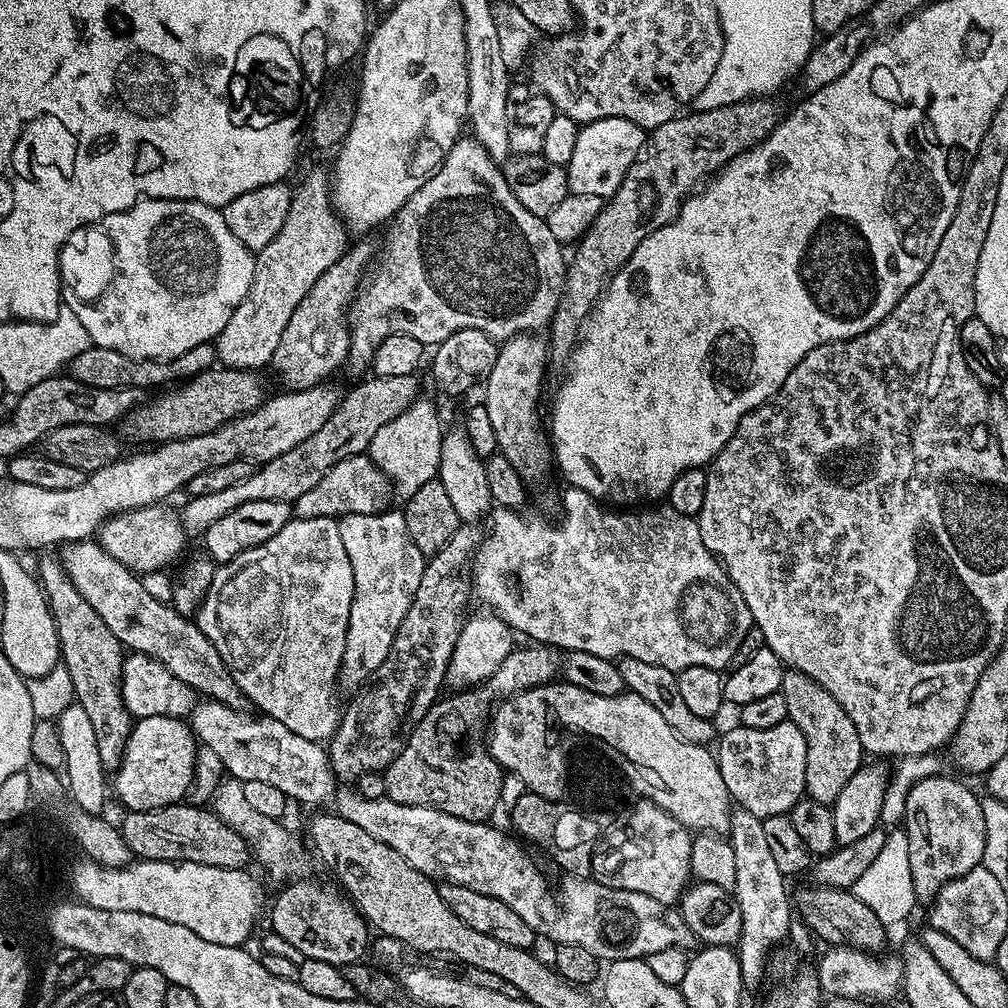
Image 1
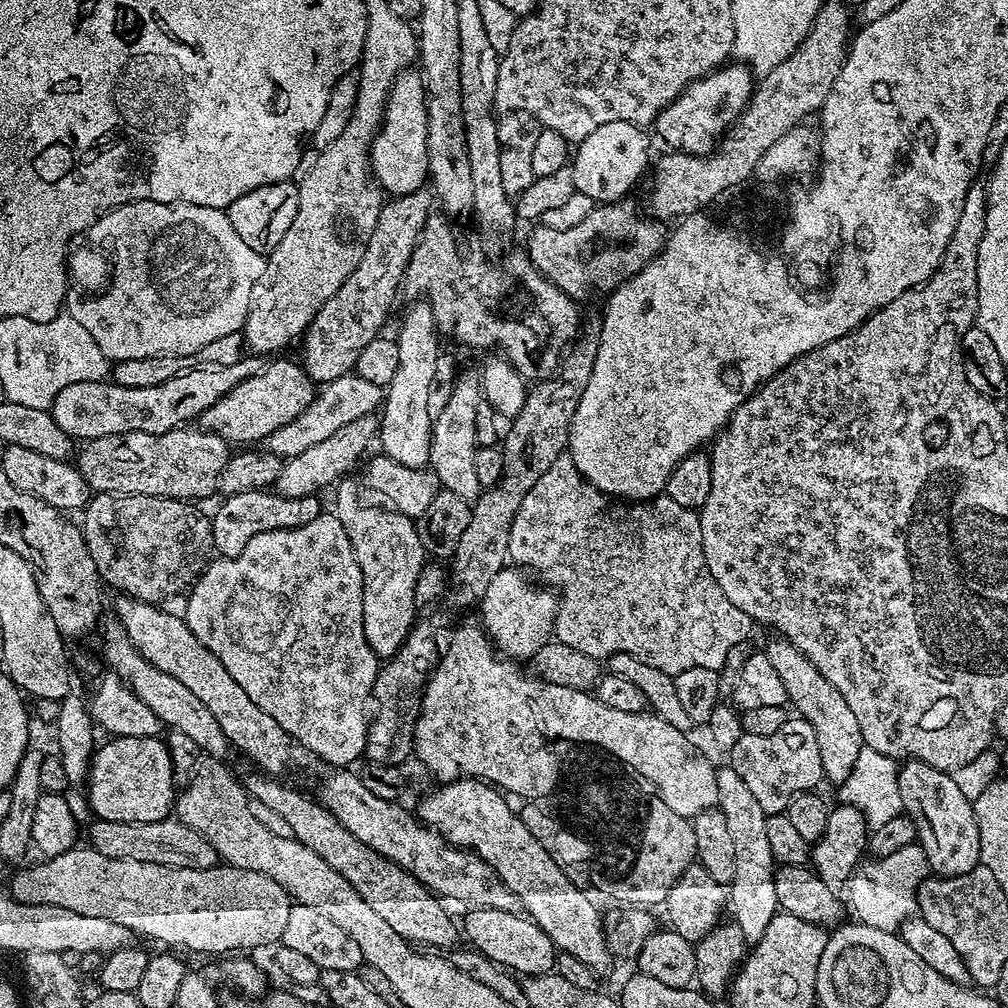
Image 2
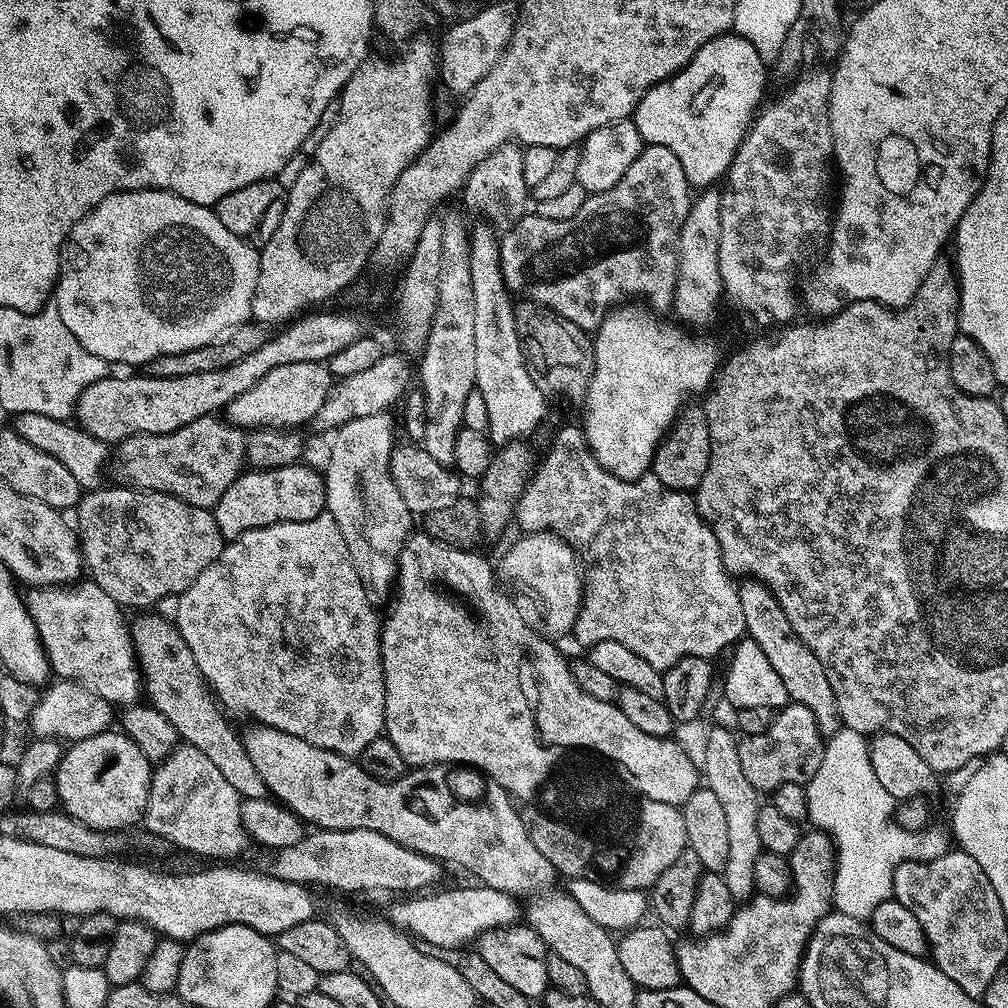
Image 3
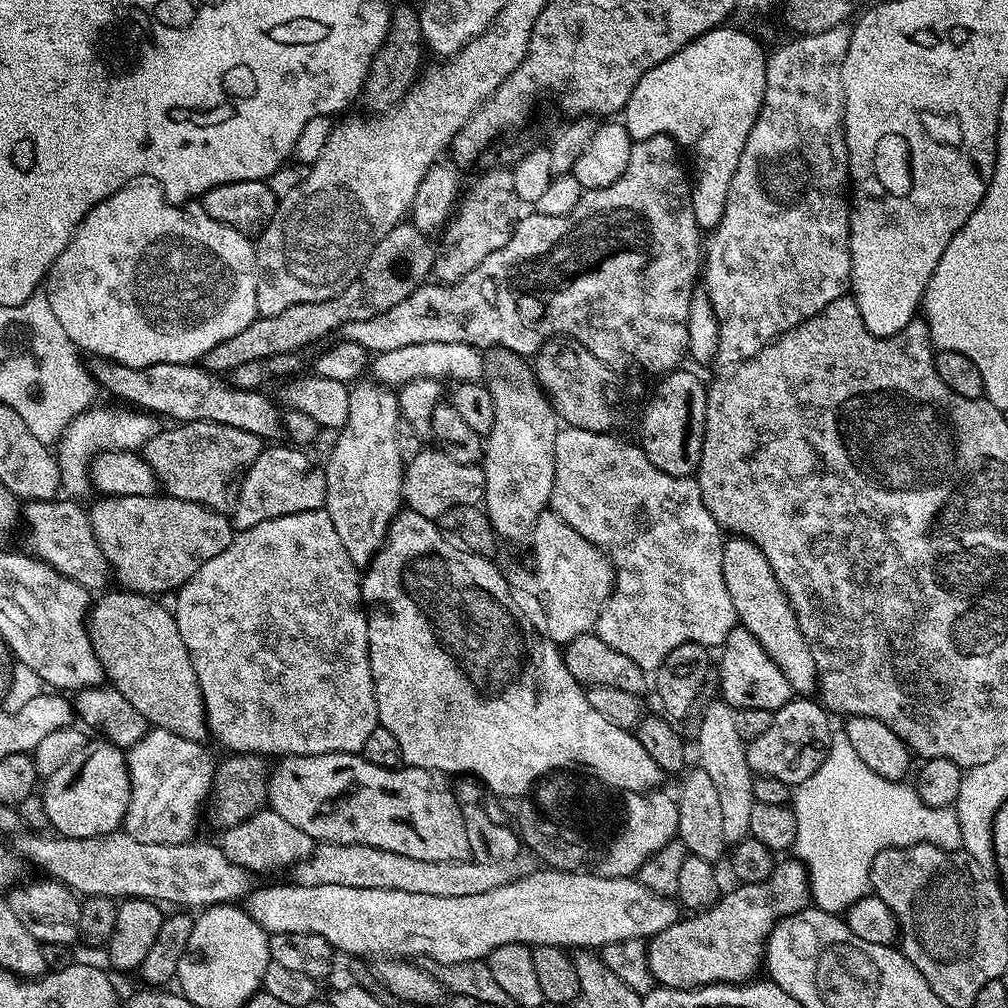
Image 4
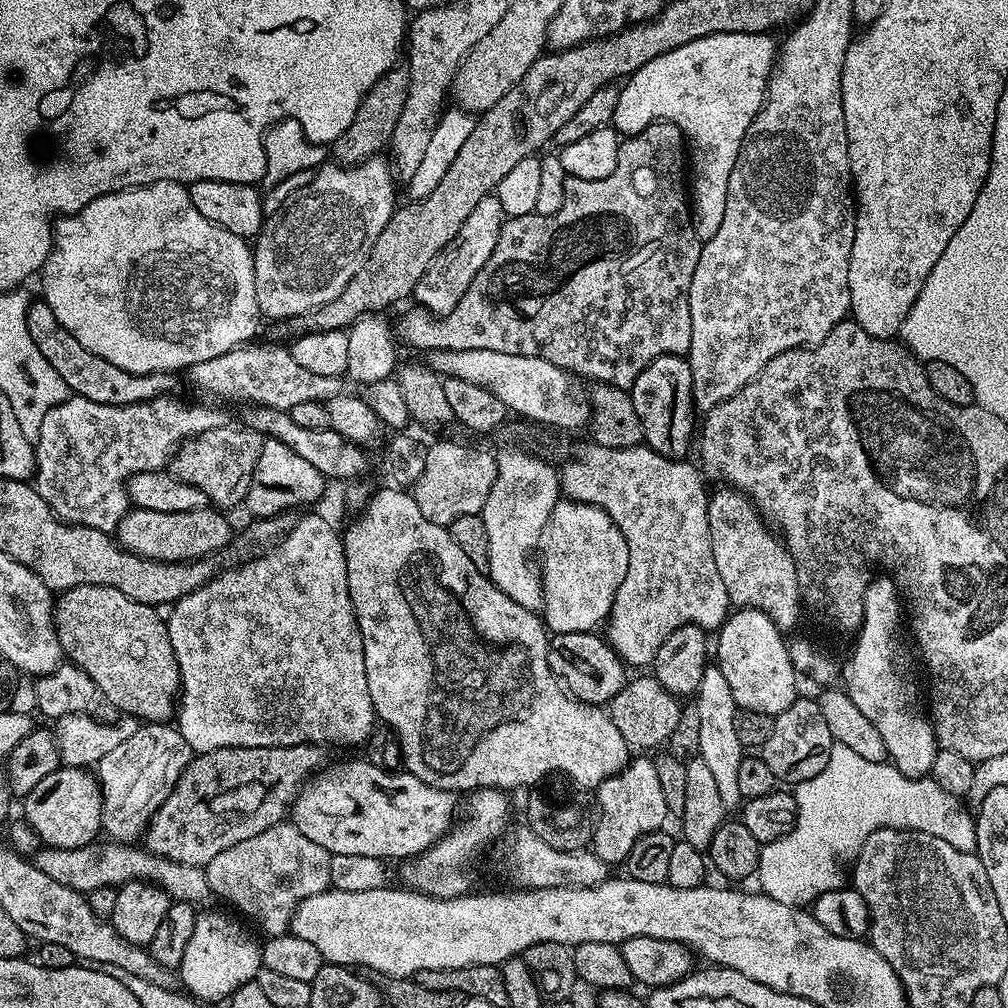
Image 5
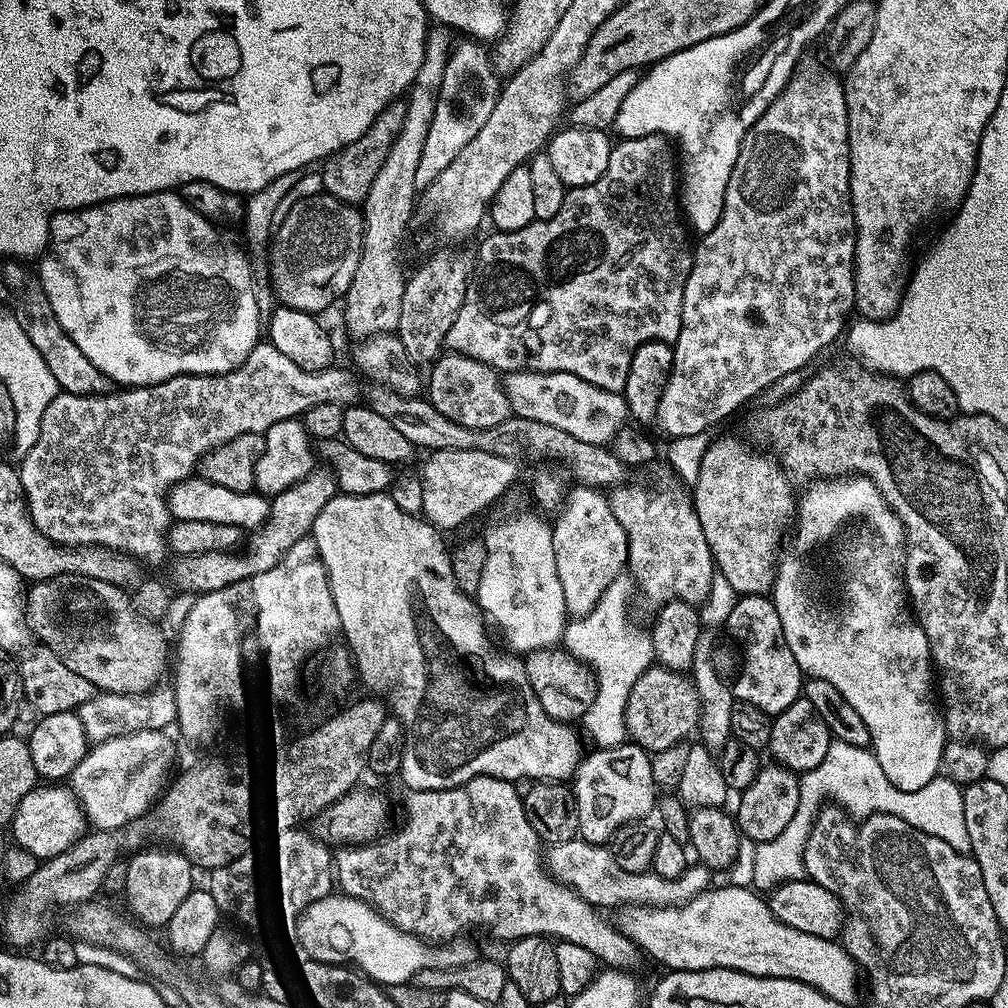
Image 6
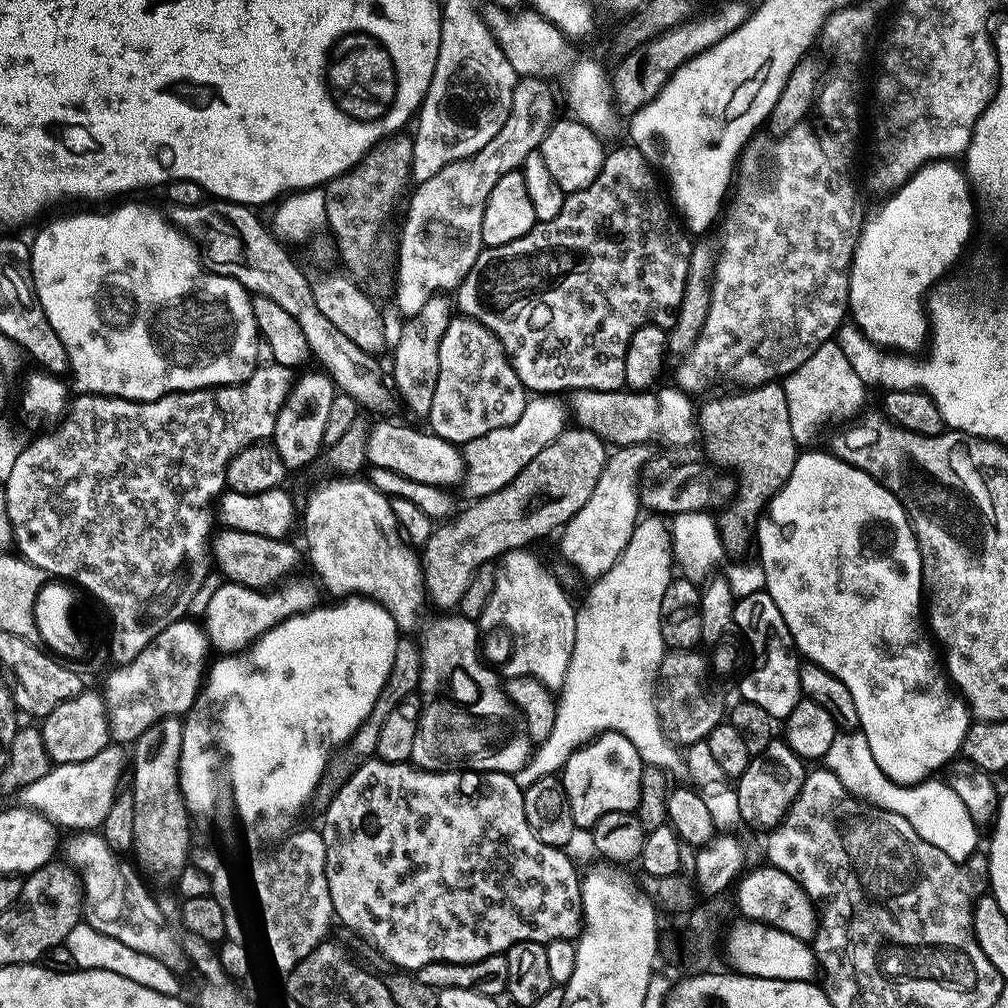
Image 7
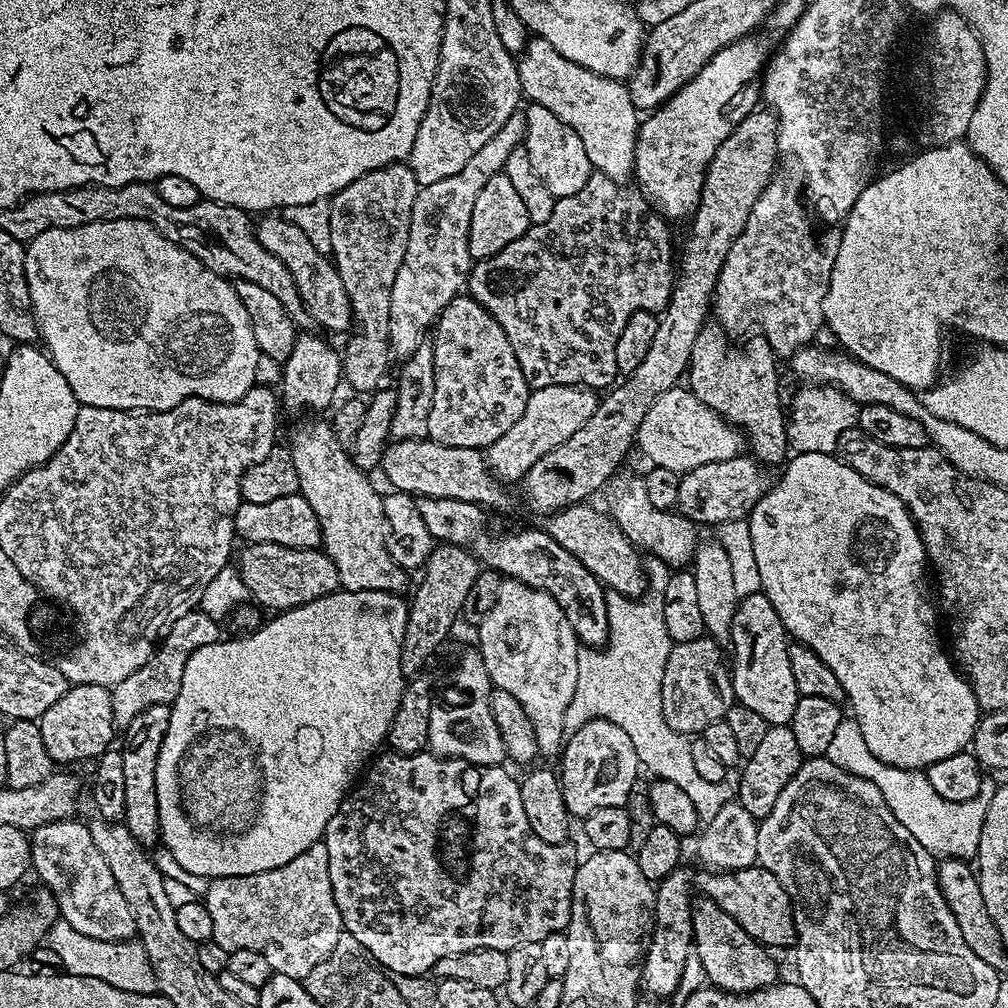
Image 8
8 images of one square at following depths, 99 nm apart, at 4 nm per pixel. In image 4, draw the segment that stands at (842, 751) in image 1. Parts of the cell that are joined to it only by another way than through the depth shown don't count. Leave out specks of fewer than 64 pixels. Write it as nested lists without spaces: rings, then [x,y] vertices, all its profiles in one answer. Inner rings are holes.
[[[741,536],[725,539],[722,578],[726,578],[726,590],[730,593],[730,602],[734,602],[739,627],[750,630],[750,634],[758,638],[762,650],[770,654],[774,666],[786,674],[786,682],[790,682],[797,697],[811,697],[818,688],[814,654],[810,654],[810,646],[798,626],[798,618],[770,562],[766,562],[766,554],[762,554],[754,542],[744,540]]]

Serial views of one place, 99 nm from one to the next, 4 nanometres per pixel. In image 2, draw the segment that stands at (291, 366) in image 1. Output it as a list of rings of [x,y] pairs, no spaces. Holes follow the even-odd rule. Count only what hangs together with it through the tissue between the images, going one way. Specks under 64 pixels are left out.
[[[419,190],[410,192],[405,196],[392,196],[388,201],[381,203],[378,222],[374,222],[374,228],[370,234],[364,253],[358,262],[355,270],[338,286],[338,290],[318,310],[315,318],[308,323],[308,327],[302,333],[304,345],[300,348],[299,363],[304,365],[306,374],[317,385],[323,386],[334,378],[342,378],[349,375],[355,369],[358,362],[358,354],[370,346],[370,342],[385,331],[384,323],[388,320],[388,311],[396,300],[396,291],[405,279],[408,263],[412,257],[412,251],[420,241],[420,231],[424,229],[424,223],[428,220],[433,211],[434,196],[431,191]]]

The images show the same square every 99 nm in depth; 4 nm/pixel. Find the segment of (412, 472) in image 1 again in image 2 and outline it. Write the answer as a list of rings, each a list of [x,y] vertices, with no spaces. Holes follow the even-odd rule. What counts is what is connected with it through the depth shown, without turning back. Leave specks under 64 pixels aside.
[[[420,298],[417,304],[412,304],[404,312],[400,320],[400,333],[395,333],[394,339],[398,346],[398,371],[386,386],[386,395],[382,400],[382,413],[378,420],[378,444],[381,444],[383,455],[394,458],[394,462],[402,462],[404,466],[422,468],[428,464],[430,458],[430,444],[432,442],[432,417],[430,410],[426,410],[427,390],[434,379],[436,359],[442,354],[442,348],[436,345],[438,329],[432,308],[427,299]]]

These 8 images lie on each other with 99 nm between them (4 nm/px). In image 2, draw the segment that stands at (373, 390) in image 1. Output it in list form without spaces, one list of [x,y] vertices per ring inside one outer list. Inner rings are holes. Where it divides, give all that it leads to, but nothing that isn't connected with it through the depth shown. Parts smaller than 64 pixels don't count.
[[[375,415],[354,418],[354,422],[342,426],[342,430],[334,430],[330,438],[323,439],[310,450],[302,450],[302,454],[290,456],[284,460],[282,472],[278,474],[274,488],[281,496],[300,498],[319,493],[319,488],[327,484],[335,485],[356,462],[356,459],[368,448],[368,443],[378,436],[378,420]]]

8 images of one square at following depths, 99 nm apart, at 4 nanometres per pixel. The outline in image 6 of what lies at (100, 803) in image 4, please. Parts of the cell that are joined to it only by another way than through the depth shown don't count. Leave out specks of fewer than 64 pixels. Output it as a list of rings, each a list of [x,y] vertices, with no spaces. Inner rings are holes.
[[[44,782],[32,788],[30,794],[22,798],[18,810],[10,821],[14,844],[22,850],[29,851],[40,862],[62,854],[62,850],[66,850],[86,832],[84,809],[67,787],[60,787],[64,786]]]

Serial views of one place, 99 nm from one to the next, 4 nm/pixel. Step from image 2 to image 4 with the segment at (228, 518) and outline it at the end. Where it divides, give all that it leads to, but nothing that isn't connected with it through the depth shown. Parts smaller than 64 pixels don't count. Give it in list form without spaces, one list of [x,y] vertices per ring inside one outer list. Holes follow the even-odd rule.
[[[268,446],[258,454],[254,466],[246,474],[246,478],[240,487],[240,493],[236,499],[236,506],[230,513],[233,529],[243,530],[250,526],[258,526],[258,522],[266,522],[270,518],[282,518],[290,514],[302,514],[303,512],[319,512],[324,508],[326,498],[326,482],[323,471],[308,461],[308,452],[295,446]]]

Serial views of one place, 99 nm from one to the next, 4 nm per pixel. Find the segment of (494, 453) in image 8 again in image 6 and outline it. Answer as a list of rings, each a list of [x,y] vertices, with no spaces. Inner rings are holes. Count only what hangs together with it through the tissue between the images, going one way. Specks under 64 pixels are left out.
[[[438,450],[429,457],[428,465],[422,473],[422,512],[429,524],[435,524],[441,530],[456,528],[474,519],[516,480],[515,459],[490,454],[486,450]]]

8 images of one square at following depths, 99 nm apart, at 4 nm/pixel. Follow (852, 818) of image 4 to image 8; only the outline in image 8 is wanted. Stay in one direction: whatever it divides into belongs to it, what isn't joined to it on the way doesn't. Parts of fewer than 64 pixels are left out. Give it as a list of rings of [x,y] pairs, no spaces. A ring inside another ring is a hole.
[[[841,718],[826,755],[830,762],[834,762],[834,766],[874,782],[886,806],[890,806],[894,818],[898,818],[898,822],[902,822],[902,826],[906,826],[906,830],[910,830],[910,834],[914,834],[914,838],[918,838],[918,842],[922,842],[924,849],[932,853],[933,857],[967,861],[975,857],[978,842],[982,838],[982,822],[992,801],[991,795],[981,794],[961,804],[942,798],[934,786],[930,786],[923,771],[895,768],[874,758],[854,718]]]

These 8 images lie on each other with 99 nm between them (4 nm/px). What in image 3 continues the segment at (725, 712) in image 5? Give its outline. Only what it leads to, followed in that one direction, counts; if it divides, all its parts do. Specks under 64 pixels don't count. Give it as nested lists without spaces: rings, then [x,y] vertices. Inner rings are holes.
[[[714,728],[706,736],[706,744],[700,770],[705,787],[714,791],[725,813],[725,823],[729,832],[729,857],[722,873],[732,898],[738,902],[749,899],[755,888],[753,886],[754,862],[760,856],[762,846],[758,835],[758,810],[762,798],[757,789],[750,785],[746,774],[742,773],[742,764],[738,757],[738,740],[724,728]]]

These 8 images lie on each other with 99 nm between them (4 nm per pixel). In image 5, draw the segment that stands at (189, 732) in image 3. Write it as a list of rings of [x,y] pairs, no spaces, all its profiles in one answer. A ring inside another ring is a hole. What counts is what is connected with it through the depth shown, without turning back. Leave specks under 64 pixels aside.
[[[74,586],[61,591],[54,600],[56,633],[67,659],[94,678],[101,696],[116,707],[117,713],[135,716],[141,722],[166,724],[178,712],[180,671],[165,617],[156,612],[153,605],[134,602],[134,598],[126,598],[122,590],[110,586]]]

